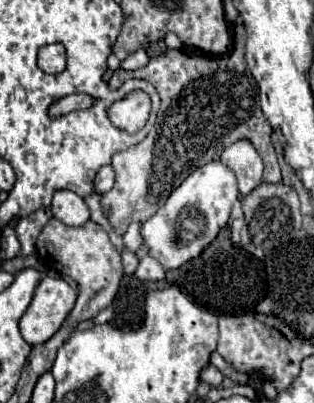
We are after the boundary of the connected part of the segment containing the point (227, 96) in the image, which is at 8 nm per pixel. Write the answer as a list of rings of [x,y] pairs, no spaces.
[[[239,25],[235,27],[235,41],[233,49],[225,55],[219,57],[207,57],[207,55],[185,55],[183,51],[177,49],[167,49],[163,55],[151,57],[149,63],[143,69],[137,71],[115,71],[109,85],[121,85],[123,81],[131,77],[141,77],[147,79],[149,83],[155,85],[161,97],[161,111],[157,115],[157,131],[151,131],[141,143],[135,147],[129,147],[125,151],[119,151],[113,155],[113,169],[115,169],[115,187],[107,193],[101,195],[101,205],[107,211],[107,217],[113,225],[113,229],[123,235],[125,229],[129,227],[131,221],[147,221],[171,195],[179,183],[191,175],[197,167],[219,159],[221,151],[239,141],[239,139],[249,139],[255,149],[259,151],[263,163],[265,163],[265,183],[279,183],[281,181],[281,169],[275,157],[275,149],[271,145],[271,125],[265,119],[261,107],[259,107],[259,93],[255,91],[255,79],[251,77],[247,63],[245,63],[245,29]]]

